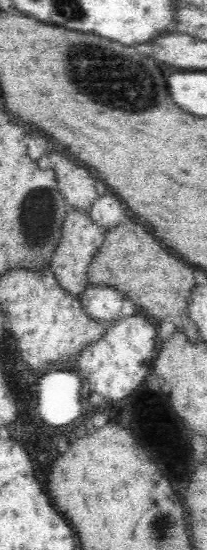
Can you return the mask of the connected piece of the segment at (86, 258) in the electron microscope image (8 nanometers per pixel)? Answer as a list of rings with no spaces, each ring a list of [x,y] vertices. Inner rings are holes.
[[[67,209],[64,223],[62,224],[62,233],[60,234],[60,241],[53,251],[53,260],[51,260],[51,272],[54,278],[58,280],[62,290],[73,295],[74,298],[80,300],[83,292],[86,292],[89,283],[87,272],[89,266],[93,264],[98,248],[104,241],[104,233],[93,222],[90,213],[81,213],[81,210]]]

